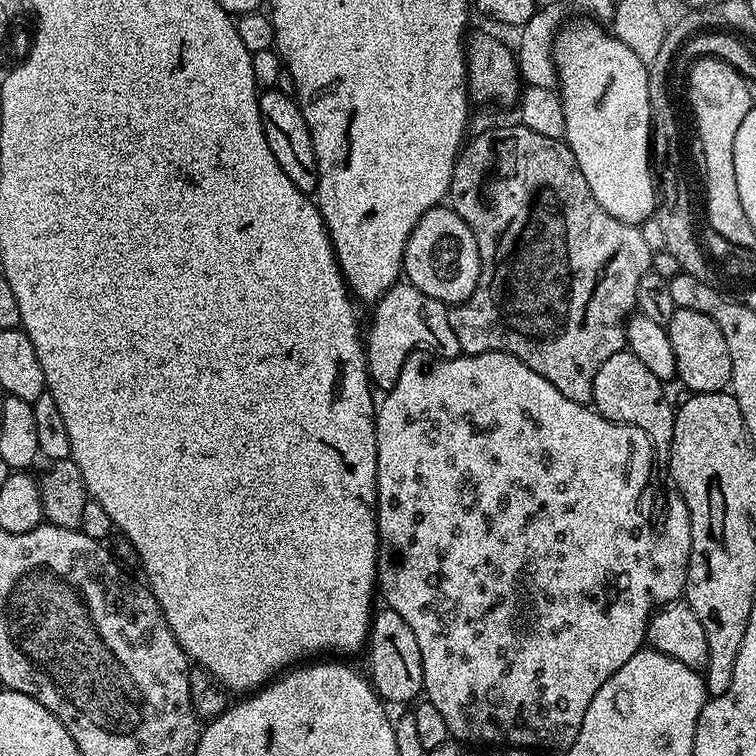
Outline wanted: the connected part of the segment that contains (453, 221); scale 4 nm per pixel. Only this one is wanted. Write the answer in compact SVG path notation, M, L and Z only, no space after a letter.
M450 206L426 210L406 242L402 272L407 283L446 305L455 306L469 300L480 277L480 255L470 226Z

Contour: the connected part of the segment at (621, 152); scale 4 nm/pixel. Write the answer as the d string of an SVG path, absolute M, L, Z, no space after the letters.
M576 18L565 23L552 47L556 63L558 93L565 114L563 139L570 146L590 194L614 218L640 226L657 211L658 184L654 179L654 165L650 159L652 147L652 116L649 65L644 64L625 42L614 36L607 27L588 18Z

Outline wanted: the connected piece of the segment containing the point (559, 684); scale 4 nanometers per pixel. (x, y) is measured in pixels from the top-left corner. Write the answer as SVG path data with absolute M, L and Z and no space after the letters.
M414 352L402 366L402 374L398 374L398 382L390 391L383 393L376 410L376 449L378 450L378 462L376 463L376 532L380 535L380 546L376 554L376 583L379 595L384 595L383 603L393 608L414 630L414 639L418 642L418 650L422 650L422 674L424 675L423 695L433 706L442 713L442 718L448 727L449 737L463 742L468 746L476 744L500 744L510 748L545 748L548 752L563 753L578 738L578 730L582 730L582 718L586 718L586 710L590 702L594 702L594 694L602 690L602 686L612 677L615 672L622 670L630 658L634 658L636 652L645 647L648 635L648 619L658 606L669 604L672 600L681 599L684 596L684 587L688 577L688 563L690 562L690 550L692 549L692 523L690 514L686 510L686 502L680 495L673 495L673 500L664 504L664 509L651 520L640 509L640 499L644 496L644 487L652 476L652 452L654 445L652 440L638 426L629 424L615 424L613 420L607 420L599 412L593 410L587 404L579 404L570 398L566 398L542 374L530 370L530 366L523 364L518 358L514 358L505 352L483 352L477 356L461 354L451 358L434 356L427 352Z

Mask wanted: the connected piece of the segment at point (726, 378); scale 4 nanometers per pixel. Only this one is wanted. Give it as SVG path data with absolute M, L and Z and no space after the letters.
M677 308L674 318L666 327L670 346L674 346L679 383L684 383L692 394L725 391L732 379L730 350L726 350L726 338L722 338L722 330L718 330L716 323L698 310Z

